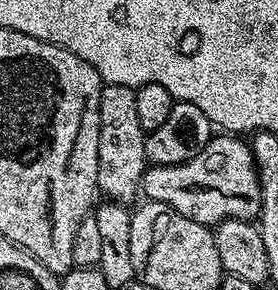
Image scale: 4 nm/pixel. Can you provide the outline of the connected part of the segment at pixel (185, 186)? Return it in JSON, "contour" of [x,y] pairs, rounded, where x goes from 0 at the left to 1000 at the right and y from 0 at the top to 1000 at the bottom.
{"contour":[[[856,466],[759,469],[734,521],[676,562],[540,569],[511,607],[511,666],[529,693],[590,700],[647,741],[759,783],[820,755],[914,762],[942,731],[942,662],[914,528]]]}

